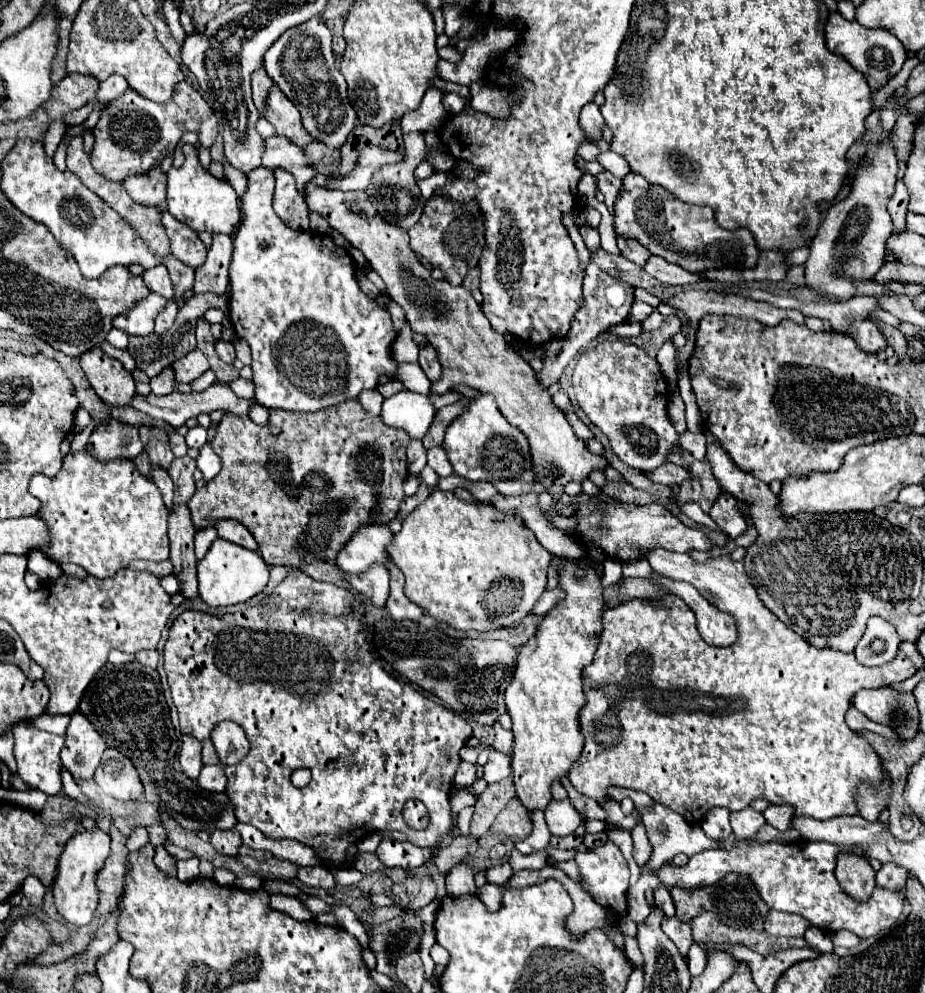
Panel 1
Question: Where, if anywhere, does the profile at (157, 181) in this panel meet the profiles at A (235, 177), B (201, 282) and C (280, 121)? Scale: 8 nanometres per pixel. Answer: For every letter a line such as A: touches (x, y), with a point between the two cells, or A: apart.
A: apart
B: apart
C: apart

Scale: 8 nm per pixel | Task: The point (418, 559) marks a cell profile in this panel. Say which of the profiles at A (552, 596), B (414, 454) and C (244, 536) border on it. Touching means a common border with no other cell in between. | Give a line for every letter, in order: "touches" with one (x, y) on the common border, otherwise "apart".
A: touches (537, 600)
B: apart
C: apart

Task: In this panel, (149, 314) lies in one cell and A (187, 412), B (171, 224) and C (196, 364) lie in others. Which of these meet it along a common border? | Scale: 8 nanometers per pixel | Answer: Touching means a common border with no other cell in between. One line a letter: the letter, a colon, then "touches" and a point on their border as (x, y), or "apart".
A: apart
B: apart
C: apart

